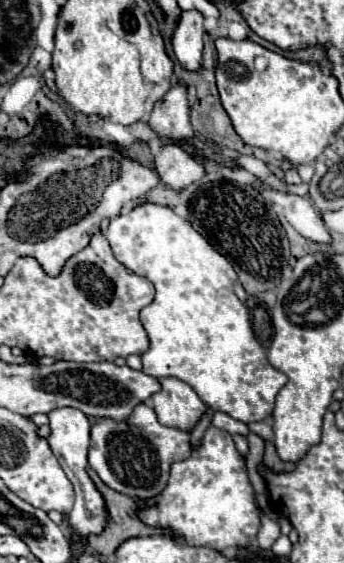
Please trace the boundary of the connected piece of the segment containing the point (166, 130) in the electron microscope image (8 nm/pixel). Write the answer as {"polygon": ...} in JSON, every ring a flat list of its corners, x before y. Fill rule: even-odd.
{"polygon":[[173,84,173,88,157,102,147,118,147,124,159,138,185,142,195,138,195,130,189,122,189,104,187,104,187,88,181,84]]}

